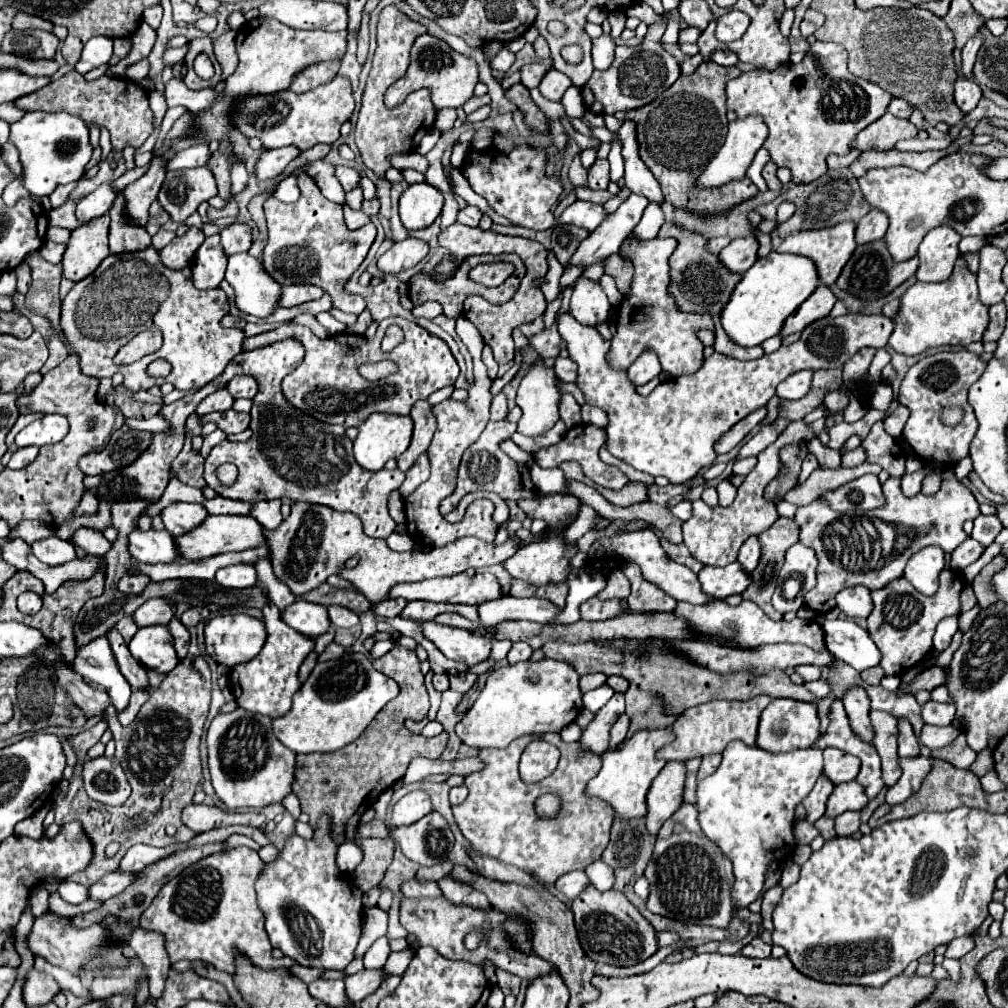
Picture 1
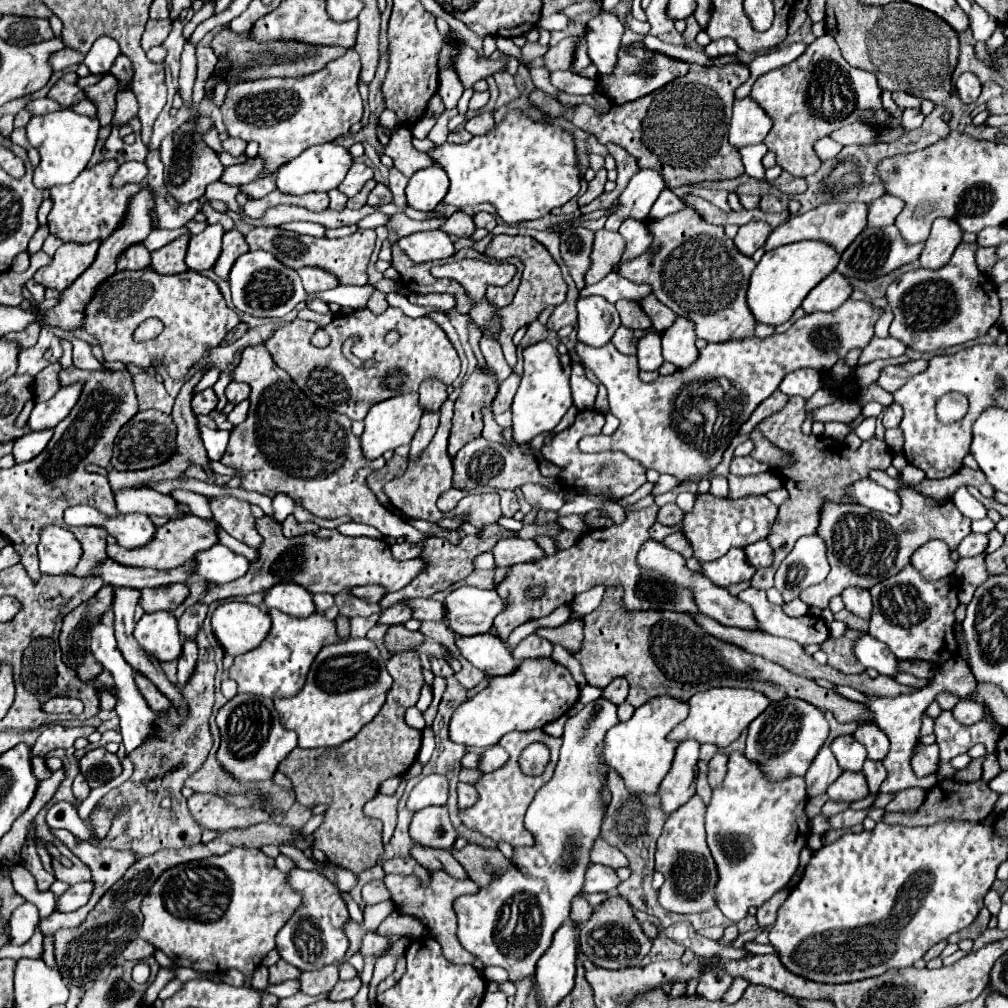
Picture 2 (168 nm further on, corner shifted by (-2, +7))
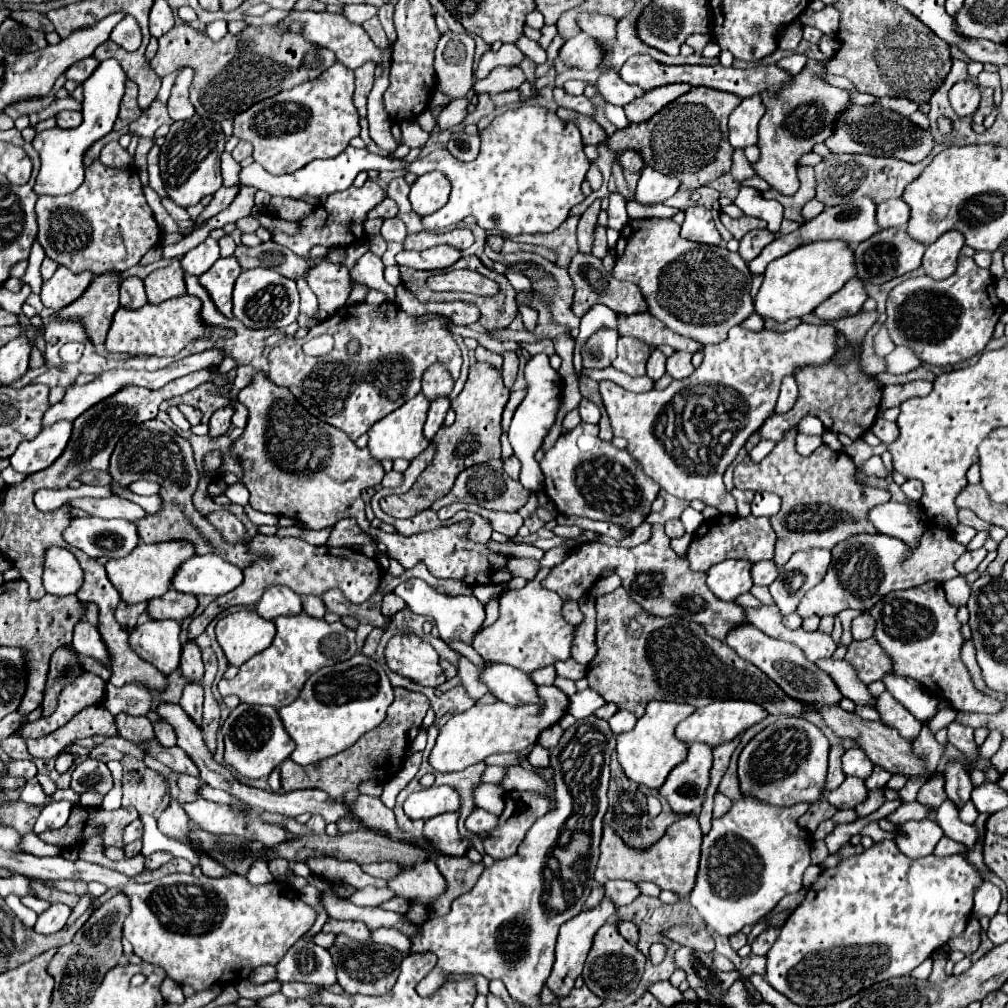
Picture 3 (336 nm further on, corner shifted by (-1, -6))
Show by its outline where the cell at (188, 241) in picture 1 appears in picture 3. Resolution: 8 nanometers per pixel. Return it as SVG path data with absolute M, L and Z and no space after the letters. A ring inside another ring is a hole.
M173 259L167 267L149 273L145 277L145 289L147 289L149 303L161 303L171 297L179 297L187 293L183 277L185 273L179 265L179 259Z

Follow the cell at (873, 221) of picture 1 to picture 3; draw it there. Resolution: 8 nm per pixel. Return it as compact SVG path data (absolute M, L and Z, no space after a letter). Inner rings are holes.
M901 199L883 201L877 205L877 225L879 229L905 227L909 221L909 205Z

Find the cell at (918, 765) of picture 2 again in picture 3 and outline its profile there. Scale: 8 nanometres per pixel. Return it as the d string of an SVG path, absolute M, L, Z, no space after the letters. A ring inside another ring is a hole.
M935 771L923 785L921 785L921 789L919 789L919 793L917 793L917 801L919 803L923 803L923 805L929 805L929 807L933 807L933 809L937 809L945 799L947 799L947 795L945 795L945 791L943 791L943 775L939 773L939 771Z

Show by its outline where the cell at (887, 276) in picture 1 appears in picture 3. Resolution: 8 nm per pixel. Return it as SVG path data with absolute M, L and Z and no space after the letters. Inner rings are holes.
M903 227L897 229L885 229L869 237L867 241L859 243L855 249L855 267L857 267L857 279L861 279L865 285L869 285L869 279L881 279L881 277L899 277L905 273L915 271L921 267L921 259L925 253L925 245L913 241Z

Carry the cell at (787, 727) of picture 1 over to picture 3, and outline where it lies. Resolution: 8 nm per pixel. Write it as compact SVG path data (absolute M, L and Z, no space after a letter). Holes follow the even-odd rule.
M783 715L757 733L739 755L741 791L771 805L793 805L797 801L815 803L823 793L827 773L829 741L819 727L801 717Z

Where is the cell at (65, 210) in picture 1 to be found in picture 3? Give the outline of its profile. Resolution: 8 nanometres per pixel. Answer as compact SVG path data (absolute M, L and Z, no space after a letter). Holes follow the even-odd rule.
M95 161L85 169L83 185L71 195L39 197L37 205L37 239L45 249L45 255L59 265L69 267L73 273L89 269L93 275L113 271L125 271L141 261L141 257L159 243L161 231L145 201L137 169L115 171Z

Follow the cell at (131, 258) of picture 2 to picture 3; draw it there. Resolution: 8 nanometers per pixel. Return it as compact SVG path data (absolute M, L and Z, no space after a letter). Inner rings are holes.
M127 277L121 283L121 305L129 307L129 309L139 309L145 303L147 303L147 295L145 295L143 279L139 279L139 277Z

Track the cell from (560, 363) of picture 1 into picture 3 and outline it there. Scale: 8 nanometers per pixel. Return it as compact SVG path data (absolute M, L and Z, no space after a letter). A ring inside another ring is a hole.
M583 397L581 399L581 403L579 403L579 415L581 415L581 419L585 421L585 423L599 423L599 407L595 405L595 403L591 403L587 397Z

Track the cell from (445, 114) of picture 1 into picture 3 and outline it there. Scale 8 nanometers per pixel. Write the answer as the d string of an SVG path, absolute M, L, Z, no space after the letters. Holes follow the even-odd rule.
M467 33L441 35L435 51L437 87L451 101L461 99L473 85L473 53L475 41Z

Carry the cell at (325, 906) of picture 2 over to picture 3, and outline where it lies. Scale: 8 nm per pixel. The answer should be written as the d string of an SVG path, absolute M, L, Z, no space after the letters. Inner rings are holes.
M301 937L277 963L277 981L303 981L331 987L335 977L335 963L325 947L319 947L311 937Z

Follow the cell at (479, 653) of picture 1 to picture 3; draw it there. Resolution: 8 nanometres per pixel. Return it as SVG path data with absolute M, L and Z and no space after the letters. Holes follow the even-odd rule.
M489 663L479 669L479 679L489 687L489 691L509 705L523 703L539 703L537 685L529 679L527 673L519 673L519 669L503 663Z

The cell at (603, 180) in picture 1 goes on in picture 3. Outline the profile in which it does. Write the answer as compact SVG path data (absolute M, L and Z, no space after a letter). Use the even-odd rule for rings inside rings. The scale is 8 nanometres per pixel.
M595 199L587 211L581 215L579 225L577 225L577 239L579 239L579 251L581 253L591 253L591 243L593 243L593 229L597 223L597 215L601 211L601 201Z

